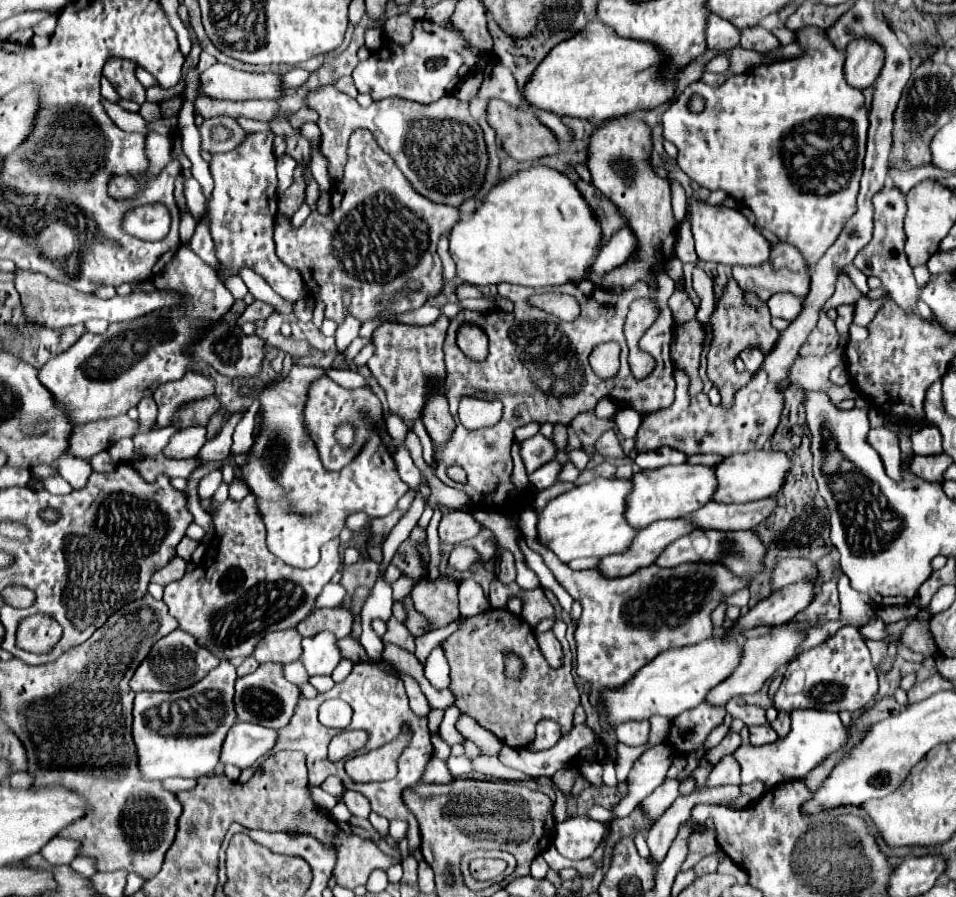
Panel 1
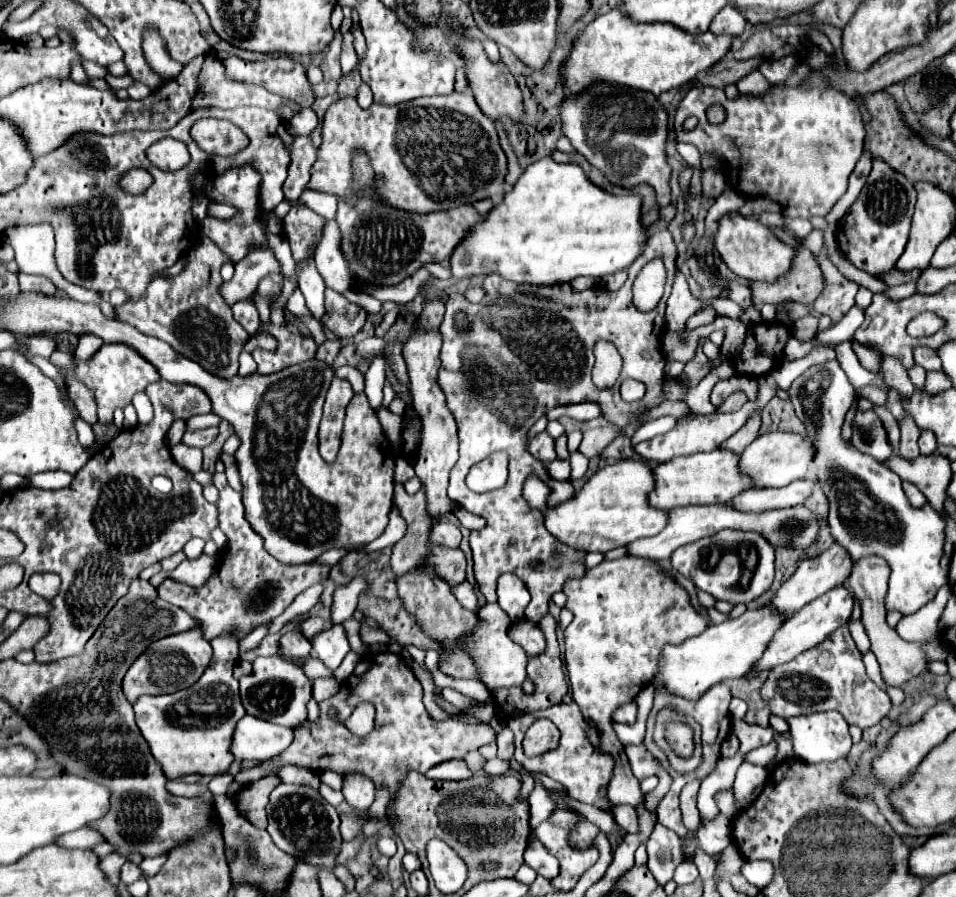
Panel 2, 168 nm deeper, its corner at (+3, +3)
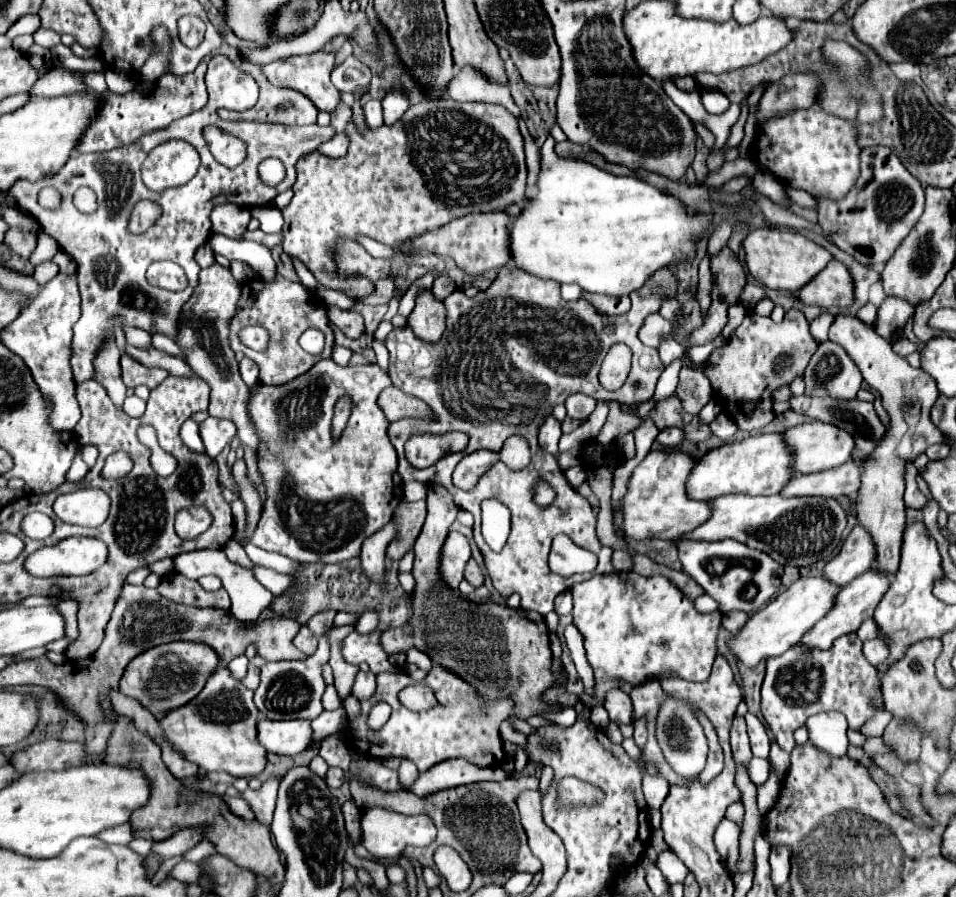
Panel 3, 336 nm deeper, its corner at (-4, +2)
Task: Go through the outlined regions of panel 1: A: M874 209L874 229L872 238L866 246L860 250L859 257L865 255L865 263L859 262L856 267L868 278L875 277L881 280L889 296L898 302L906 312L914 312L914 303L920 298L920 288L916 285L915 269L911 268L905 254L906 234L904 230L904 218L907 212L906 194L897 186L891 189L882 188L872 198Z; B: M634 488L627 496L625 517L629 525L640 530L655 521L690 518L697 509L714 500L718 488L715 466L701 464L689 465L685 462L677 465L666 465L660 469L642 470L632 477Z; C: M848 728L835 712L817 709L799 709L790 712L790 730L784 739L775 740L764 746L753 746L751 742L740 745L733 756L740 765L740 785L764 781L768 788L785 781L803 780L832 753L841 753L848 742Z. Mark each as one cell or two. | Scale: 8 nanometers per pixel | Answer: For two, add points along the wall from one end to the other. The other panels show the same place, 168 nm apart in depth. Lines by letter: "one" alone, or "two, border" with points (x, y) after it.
A: one
B: one
C: one

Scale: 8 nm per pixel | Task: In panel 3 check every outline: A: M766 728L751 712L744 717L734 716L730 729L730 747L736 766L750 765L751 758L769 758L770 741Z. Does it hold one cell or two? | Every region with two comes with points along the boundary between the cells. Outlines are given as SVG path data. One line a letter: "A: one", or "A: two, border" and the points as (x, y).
A: two, border (744, 717), (751, 753), (754, 756)

